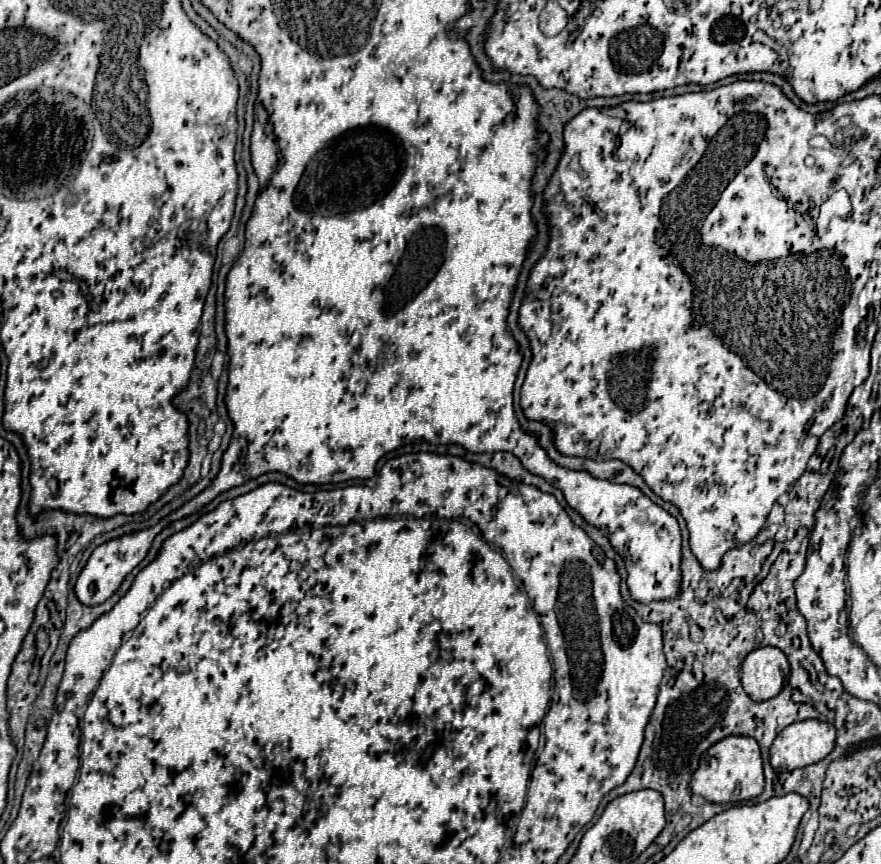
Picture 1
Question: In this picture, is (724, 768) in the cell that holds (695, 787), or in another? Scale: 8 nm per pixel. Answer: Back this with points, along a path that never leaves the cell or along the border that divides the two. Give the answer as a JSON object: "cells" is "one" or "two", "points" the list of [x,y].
{"cells":"one","points":[[704,786]]}

